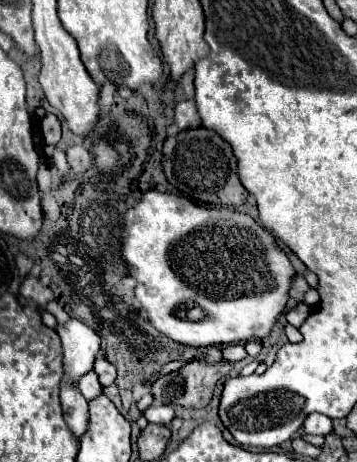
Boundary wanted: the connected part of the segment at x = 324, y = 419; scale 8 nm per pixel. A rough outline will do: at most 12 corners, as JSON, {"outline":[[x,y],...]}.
{"outline":[[311,413],[303,429],[311,435],[329,435],[333,423],[327,415]]}

